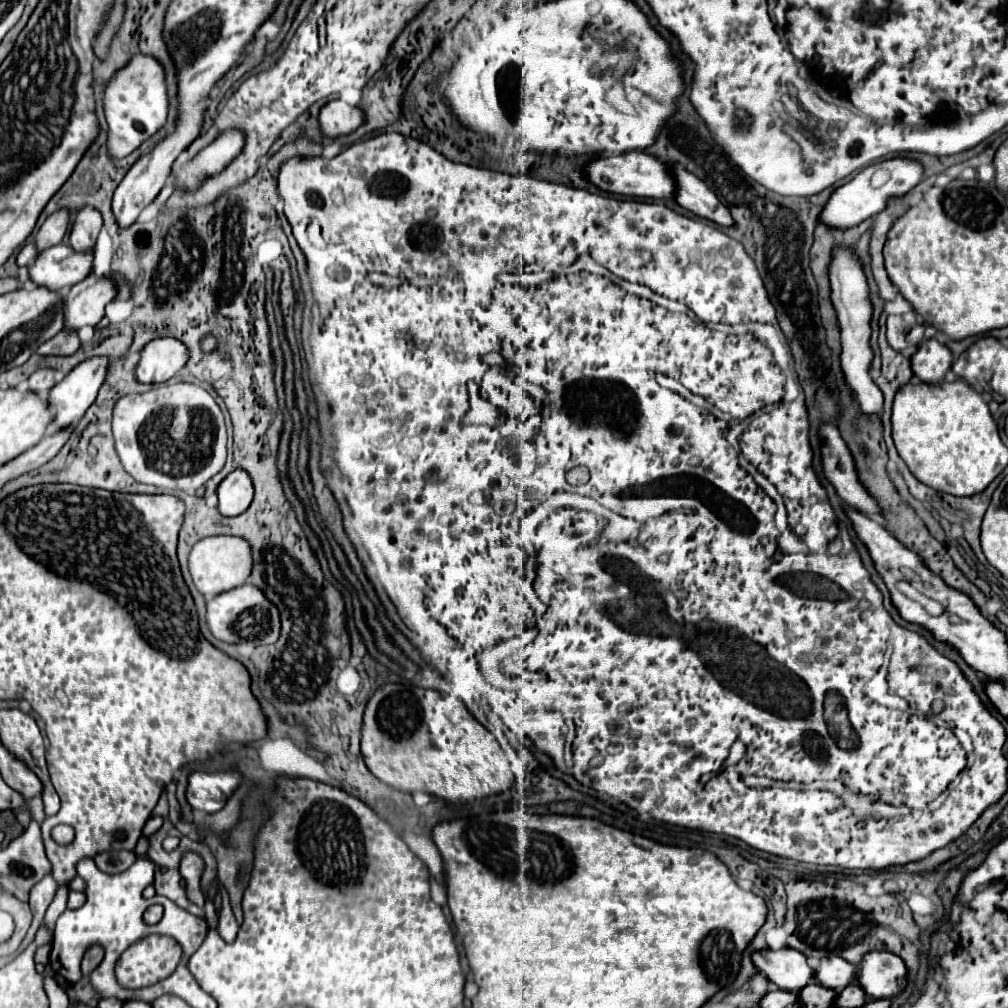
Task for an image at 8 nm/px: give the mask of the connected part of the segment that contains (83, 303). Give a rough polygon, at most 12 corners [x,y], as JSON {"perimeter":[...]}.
{"perimeter":[[94,272],[66,296],[66,328],[96,326],[118,294]]}

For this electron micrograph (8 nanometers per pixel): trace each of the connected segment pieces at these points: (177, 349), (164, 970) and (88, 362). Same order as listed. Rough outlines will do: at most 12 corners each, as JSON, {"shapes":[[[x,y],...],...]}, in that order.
{"shapes":[[[156,338],[136,368],[142,384],[166,382],[186,366],[180,340]],[[148,936],[116,964],[124,988],[170,976],[184,952],[168,936]],[[108,356],[86,358],[50,390],[52,428],[66,428],[98,396]]]}

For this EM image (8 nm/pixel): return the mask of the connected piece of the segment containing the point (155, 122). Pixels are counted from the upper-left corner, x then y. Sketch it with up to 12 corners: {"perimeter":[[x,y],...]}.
{"perimeter":[[134,56],[104,94],[108,150],[134,152],[166,122],[162,66]]}

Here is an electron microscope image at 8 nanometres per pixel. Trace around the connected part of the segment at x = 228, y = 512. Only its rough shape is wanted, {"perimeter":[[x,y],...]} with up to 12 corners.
{"perimeter":[[236,468],[218,486],[218,510],[238,516],[250,506],[254,486]]}

